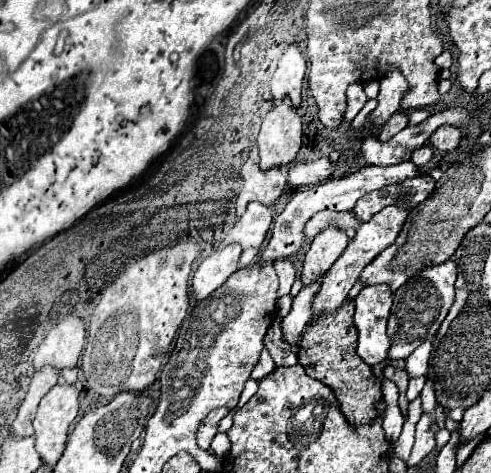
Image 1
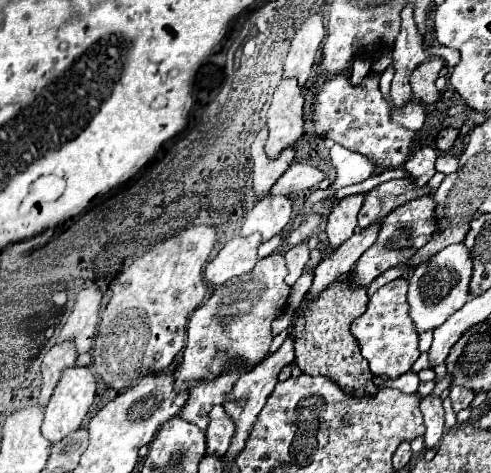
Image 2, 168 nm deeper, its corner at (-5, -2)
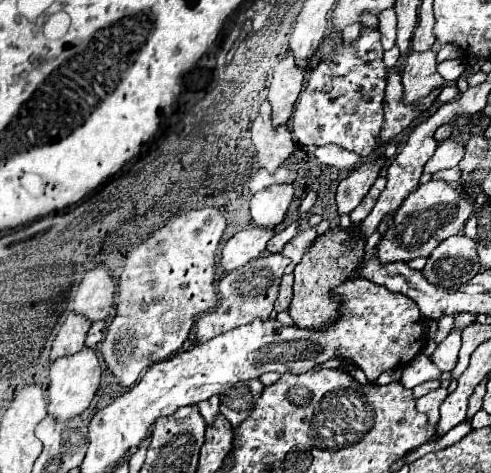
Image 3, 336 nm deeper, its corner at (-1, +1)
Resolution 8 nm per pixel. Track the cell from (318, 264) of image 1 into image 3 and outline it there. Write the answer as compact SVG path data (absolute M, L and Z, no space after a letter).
M384 156L364 162L356 170L352 170L348 178L344 178L338 184L338 192L336 192L338 214L350 214L360 204L360 200L372 188L374 180L380 176L380 170L384 164L386 164Z

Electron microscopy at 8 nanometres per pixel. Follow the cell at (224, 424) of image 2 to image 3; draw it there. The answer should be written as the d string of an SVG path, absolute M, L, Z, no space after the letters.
M212 396L210 400L204 400L202 404L198 404L198 410L208 424L218 416L218 412L220 412L218 406L220 406L220 396Z

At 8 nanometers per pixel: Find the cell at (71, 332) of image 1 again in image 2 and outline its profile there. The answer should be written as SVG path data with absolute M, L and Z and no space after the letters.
M88 287L82 289L76 297L76 305L66 321L66 325L62 327L58 341L56 343L64 343L66 339L70 339L78 351L78 355L88 353L94 345L94 335L100 323L100 299L102 293L96 287Z

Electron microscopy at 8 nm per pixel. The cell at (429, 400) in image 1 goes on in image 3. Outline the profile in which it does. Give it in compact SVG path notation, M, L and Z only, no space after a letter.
M456 329L450 332L448 338L436 346L434 354L430 356L432 362L442 370L442 372L450 372L456 362L458 362L458 350L461 347L462 330Z

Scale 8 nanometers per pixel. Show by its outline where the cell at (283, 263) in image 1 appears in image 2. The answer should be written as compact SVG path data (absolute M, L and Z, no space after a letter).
M306 243L294 245L294 247L290 247L290 249L286 251L286 255L284 255L284 257L286 257L286 267L288 267L286 283L292 287L292 285L298 281L298 277L302 275L304 265L306 265L306 261L308 261L308 257L310 257L308 245L306 245Z

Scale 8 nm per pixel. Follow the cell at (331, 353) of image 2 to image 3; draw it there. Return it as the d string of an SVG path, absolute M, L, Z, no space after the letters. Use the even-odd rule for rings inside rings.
M350 224L350 228L342 230L336 226L330 228L322 236L310 244L310 252L302 256L300 264L294 268L294 300L290 304L290 316L294 318L294 324L300 328L328 328L334 320L334 314L338 314L338 304L332 298L332 290L346 282L354 268L362 264L364 258L364 238L358 236L352 238L356 232L356 224ZM330 304L330 306L328 306Z

